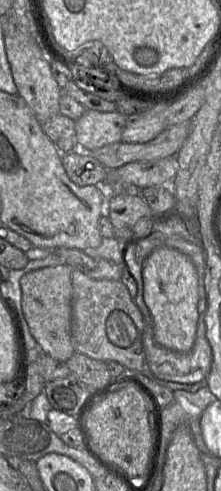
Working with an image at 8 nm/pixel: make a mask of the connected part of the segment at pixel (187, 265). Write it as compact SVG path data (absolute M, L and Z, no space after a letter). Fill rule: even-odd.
M159 247L146 258L142 279L144 302L153 318L155 341L170 350L190 351L195 343L199 319L198 278L194 264L186 255L174 248Z

